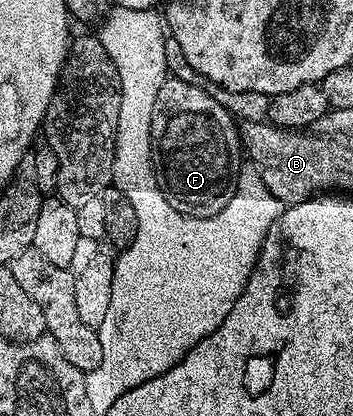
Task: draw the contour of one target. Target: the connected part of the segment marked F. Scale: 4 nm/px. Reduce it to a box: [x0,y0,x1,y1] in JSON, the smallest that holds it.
[151,104,243,218]

